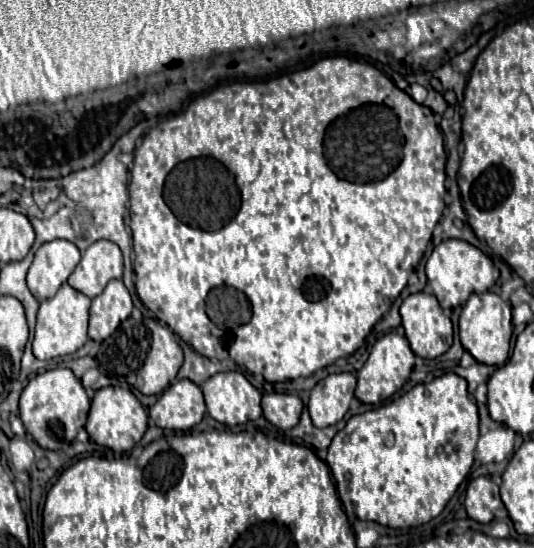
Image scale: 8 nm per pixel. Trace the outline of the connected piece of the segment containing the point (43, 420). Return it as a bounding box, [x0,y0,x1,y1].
[20,368,90,450]

